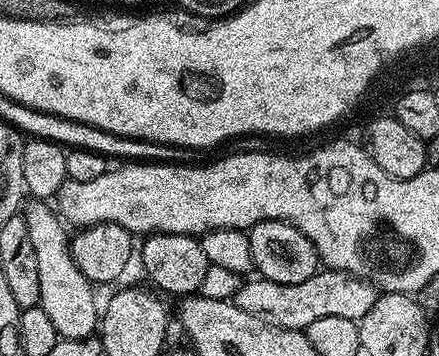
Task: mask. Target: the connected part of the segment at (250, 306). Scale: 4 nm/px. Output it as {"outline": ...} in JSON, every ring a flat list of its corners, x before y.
{"outline":[[320,268,309,280,301,280,301,284,277,284,268,278,252,277,244,281,236,291,233,301,237,308,249,312,249,316,257,316,265,320,265,324,273,324,277,328,306,331,313,320,322,320,325,316,342,316,344,320,358,323,360,318,373,308,377,291,371,282,346,274,340,270]]}

